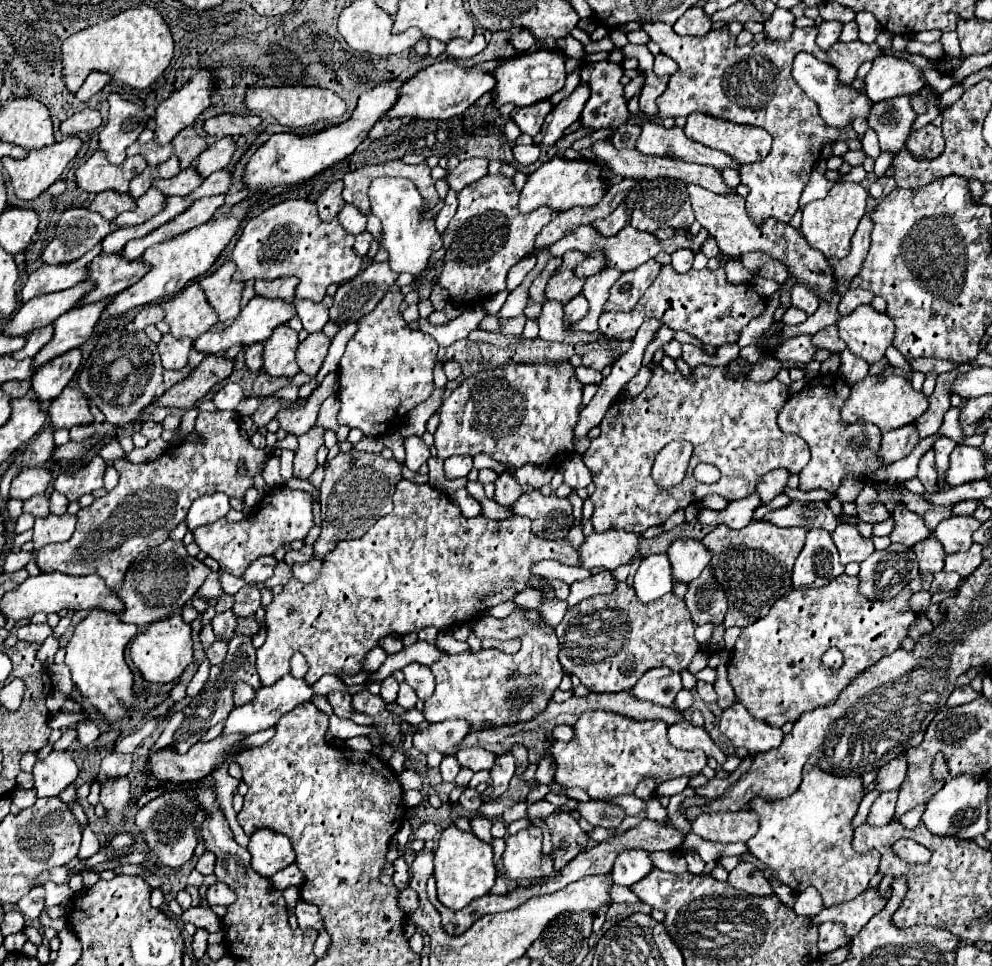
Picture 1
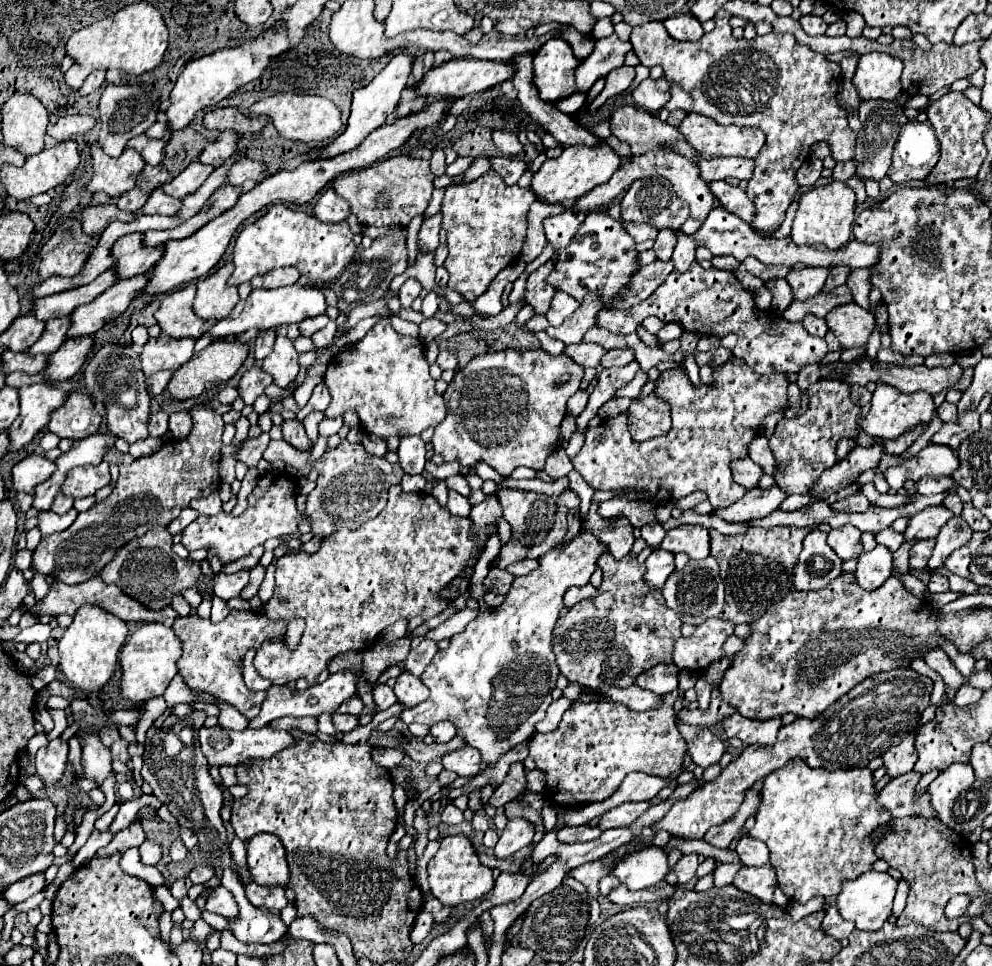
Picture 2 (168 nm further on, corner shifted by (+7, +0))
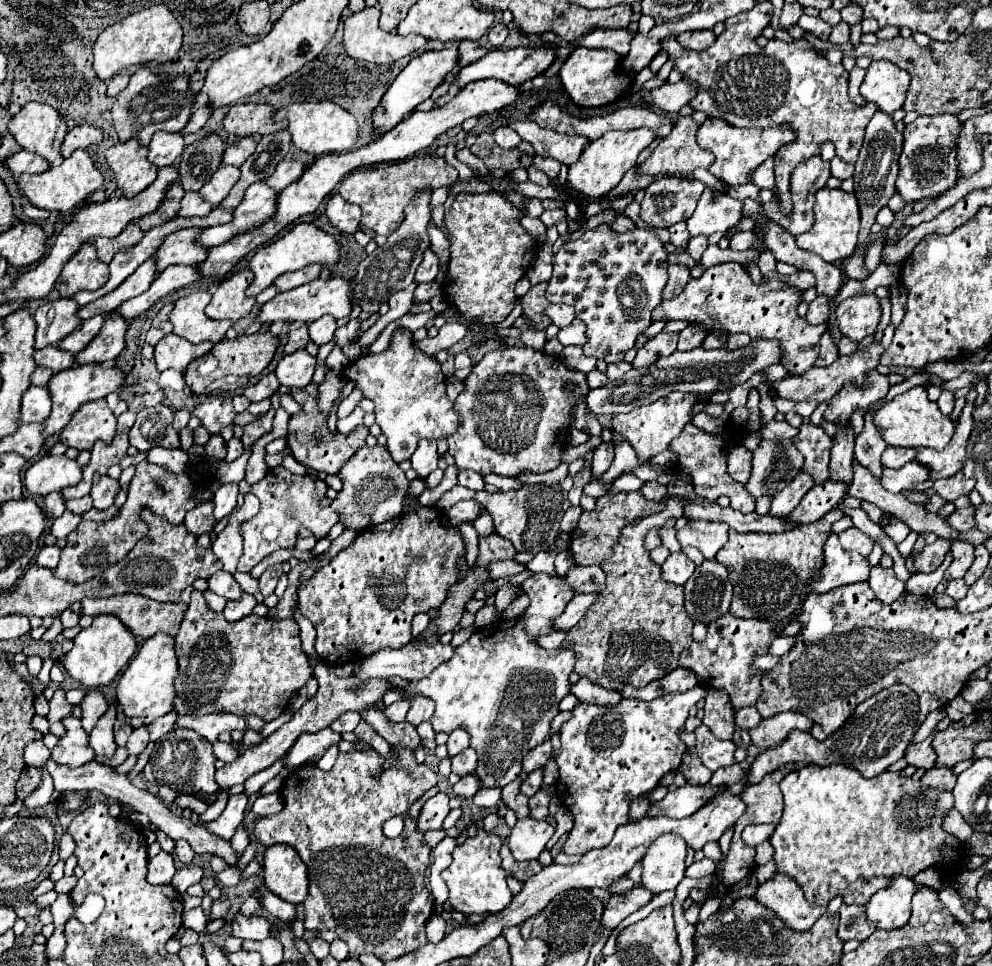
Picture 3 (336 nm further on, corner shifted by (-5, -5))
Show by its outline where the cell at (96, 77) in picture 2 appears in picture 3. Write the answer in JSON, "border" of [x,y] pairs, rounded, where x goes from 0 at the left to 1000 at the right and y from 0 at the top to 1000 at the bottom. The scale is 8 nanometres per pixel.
{"border":[[[116,78],[112,84],[110,84],[110,88],[108,88],[108,98],[110,100],[116,100],[116,98],[120,98],[126,90],[128,90],[128,84],[130,84],[130,78]]]}

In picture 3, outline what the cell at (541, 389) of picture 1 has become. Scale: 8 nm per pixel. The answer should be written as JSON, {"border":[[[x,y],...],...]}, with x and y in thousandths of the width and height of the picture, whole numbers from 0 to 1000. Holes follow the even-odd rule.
{"border":[[[535,359],[493,363],[477,378],[467,407],[459,413],[465,442],[451,452],[459,481],[483,492],[499,490],[513,494],[521,494],[527,488],[551,490],[561,486],[574,452],[578,421],[592,405],[592,388],[572,382],[559,367]],[[574,394],[582,399],[578,409],[568,407],[568,399]]]}

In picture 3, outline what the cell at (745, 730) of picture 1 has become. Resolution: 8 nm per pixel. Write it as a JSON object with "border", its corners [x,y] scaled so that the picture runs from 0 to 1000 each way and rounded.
{"border":[[[791,736],[777,744],[769,744],[763,753],[755,755],[755,763],[757,763],[759,771],[763,771],[767,775],[775,775],[775,773],[781,773],[783,769],[787,769],[797,755],[816,757],[816,753],[818,753],[818,744],[814,744],[811,740]]]}

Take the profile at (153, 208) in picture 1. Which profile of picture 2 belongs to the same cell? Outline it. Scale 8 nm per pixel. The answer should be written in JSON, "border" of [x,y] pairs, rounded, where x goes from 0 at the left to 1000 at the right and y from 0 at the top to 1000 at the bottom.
{"border":[[[158,195],[152,205],[148,207],[148,211],[144,213],[144,222],[166,222],[166,224],[174,224],[182,217],[184,209],[166,201],[164,195]]]}

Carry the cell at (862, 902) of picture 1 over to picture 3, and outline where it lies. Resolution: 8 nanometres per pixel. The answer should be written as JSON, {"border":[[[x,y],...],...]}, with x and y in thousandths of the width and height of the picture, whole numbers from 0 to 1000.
{"border":[[[900,908],[892,920],[886,920],[872,937],[874,953],[882,953],[884,962],[908,962],[918,949],[918,931],[922,914],[916,908]]]}

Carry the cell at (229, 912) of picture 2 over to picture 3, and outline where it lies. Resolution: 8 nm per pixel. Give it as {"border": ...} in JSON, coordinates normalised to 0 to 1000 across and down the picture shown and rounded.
{"border":[[[237,945],[235,953],[233,953],[233,966],[241,972],[269,972],[271,970],[271,962],[273,955],[267,949],[259,949],[259,947],[245,947],[245,945]]]}

